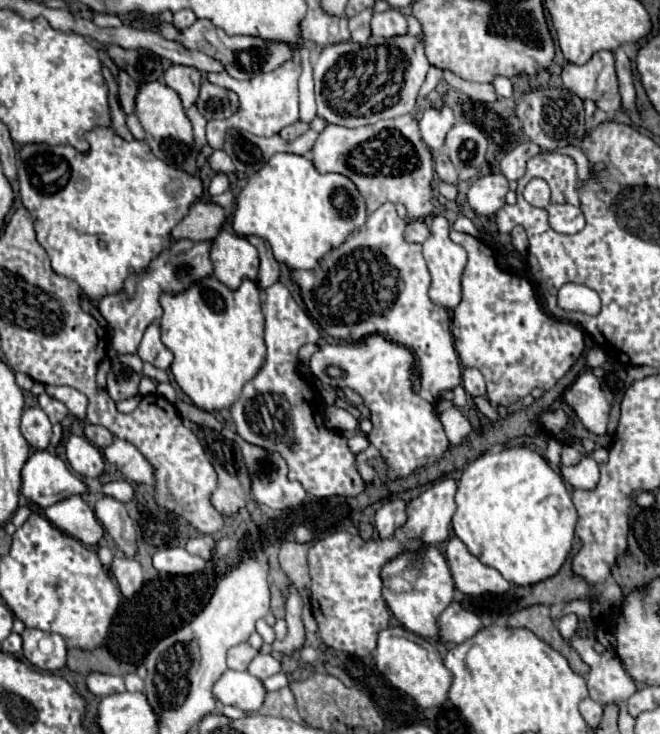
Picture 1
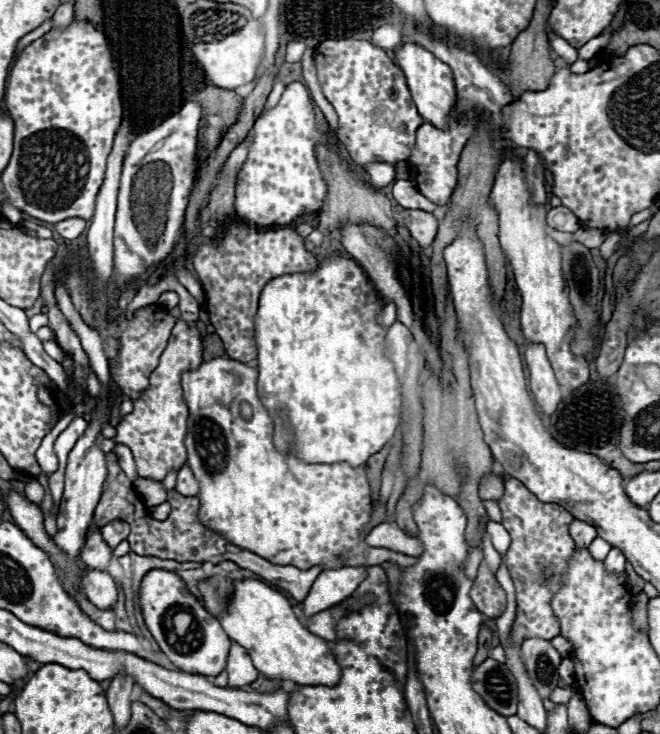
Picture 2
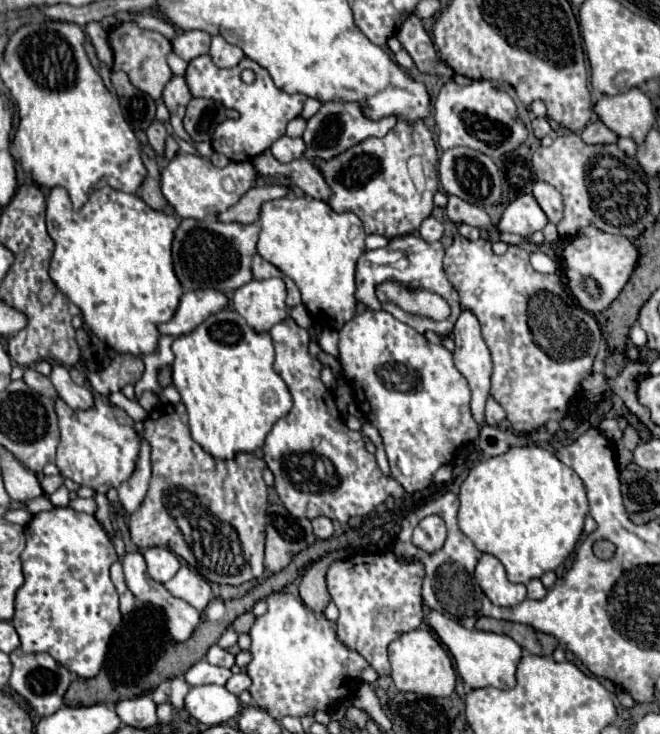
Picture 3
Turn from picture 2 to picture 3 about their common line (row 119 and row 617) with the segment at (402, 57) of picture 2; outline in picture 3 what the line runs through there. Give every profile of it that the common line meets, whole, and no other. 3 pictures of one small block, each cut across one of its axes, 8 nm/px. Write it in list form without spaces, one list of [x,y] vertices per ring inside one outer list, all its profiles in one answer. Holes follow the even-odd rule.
[[[428,610],[424,614],[424,622],[436,632],[436,636],[448,648],[448,652],[456,662],[456,670],[468,688],[480,688],[480,686],[512,688],[516,684],[514,672],[516,672],[516,662],[522,656],[522,648],[510,636],[482,632],[482,630],[468,630],[436,610]]]

